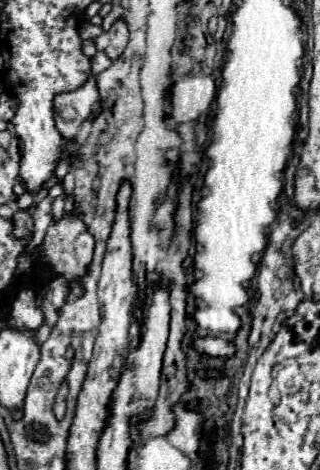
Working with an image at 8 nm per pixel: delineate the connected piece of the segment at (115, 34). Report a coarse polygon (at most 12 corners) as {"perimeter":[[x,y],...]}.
{"perimeter":[[123,18],[115,20],[105,54],[117,60],[129,42]]}

